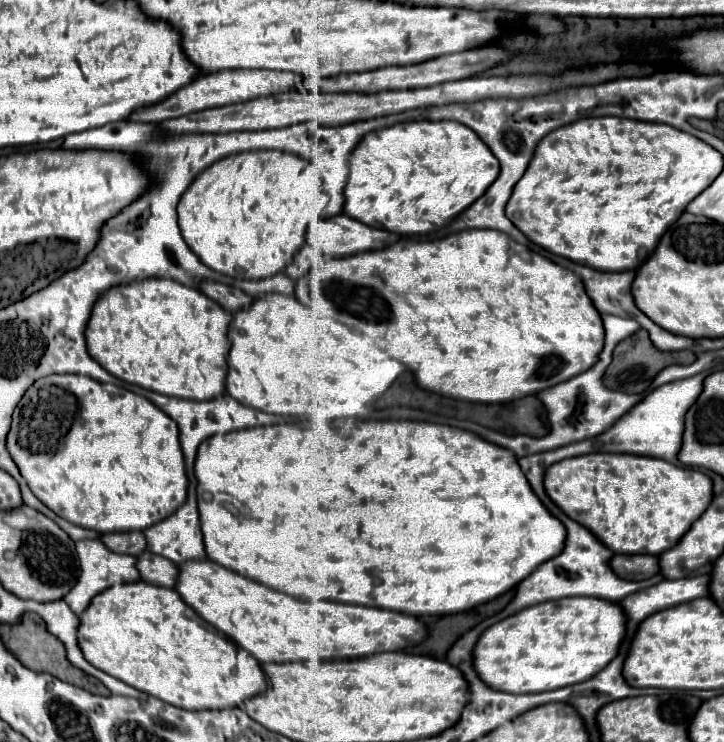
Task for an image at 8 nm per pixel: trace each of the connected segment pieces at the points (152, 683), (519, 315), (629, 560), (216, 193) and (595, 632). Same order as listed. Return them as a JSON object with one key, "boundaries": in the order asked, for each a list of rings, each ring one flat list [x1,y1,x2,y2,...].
{"boundaries":[[[143,580,119,584,107,588,103,594,97,594,79,616,77,642,85,660,95,668,177,708,235,708,241,704,241,700,257,696,267,688,267,678,259,662,249,652,241,650,233,640,225,638,221,632,201,620,193,608,181,602,181,596,173,588,153,586]],[[463,230,459,234,445,236,441,240,409,240,401,238,391,246,385,246,381,250,371,250,365,254,353,254,349,258,335,258,325,262,323,266,313,268,305,276,301,276,295,282,295,296,301,304,307,308,315,308,317,312,335,318,337,322,343,322,345,326,369,336,377,346,389,352,391,358,397,358,401,364,405,364,413,376,419,388,435,392,439,396,447,396,453,400,465,400,465,402,481,402,481,404,501,404,517,398,525,398,529,394,537,394,549,386,555,386,559,382,565,382,579,372,589,370,593,362,597,362,601,346,603,346,603,322,597,310,593,308,589,296,585,294,585,288,581,286,581,278,577,278,571,270,561,268,559,264,551,262,549,258,529,250,527,246,511,240,507,234,497,234,497,230]],[[615,554,609,560,609,566,611,566,613,574,623,580,643,580,643,578,649,578,659,572,657,558,647,556,647,554,645,556,643,554,635,554,635,556]],[[279,150,237,152,213,162,191,182,177,206,179,228,187,246,201,258,203,264,227,276,243,272,247,278,259,280,281,272,291,256,303,246,305,230,311,220,311,204,295,202,295,198,309,198,307,188,301,182,303,170,303,158]],[[585,596,541,602,489,626,473,648,473,668,493,690,511,694,557,690,601,672,617,656,623,636,625,614,615,602]]]}

